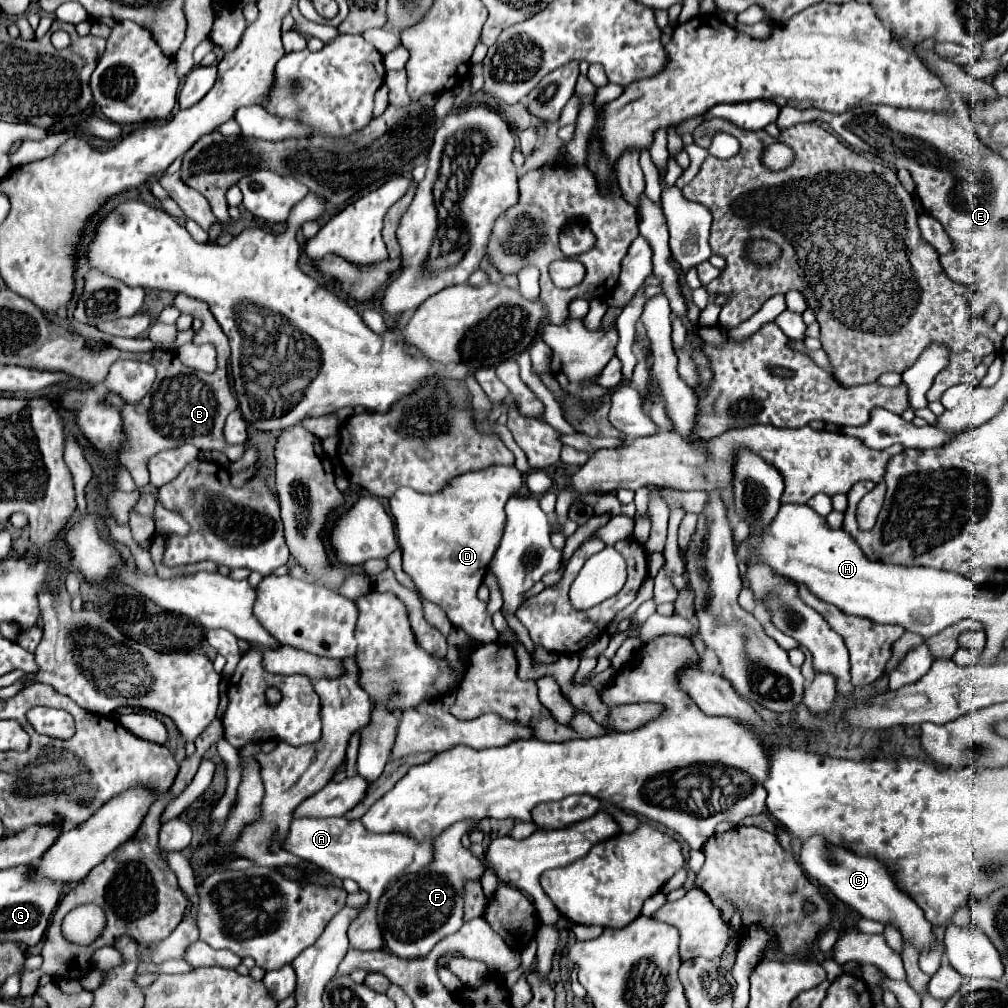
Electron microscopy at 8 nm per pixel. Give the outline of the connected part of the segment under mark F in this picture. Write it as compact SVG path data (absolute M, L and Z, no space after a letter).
M468 819L454 823L453 827L445 829L435 839L435 863L419 871L419 879L417 875L405 875L403 879L399 879L399 883L395 883L395 887L391 887L391 891L387 891L387 895L383 895L383 903L379 903L379 927L381 927L381 933L391 953L405 957L405 959L425 957L443 937L461 929L463 925L463 895L461 895L463 883L467 879L479 879L483 875L483 861L475 859L471 851L461 845L461 837L477 828L480 822L481 820Z

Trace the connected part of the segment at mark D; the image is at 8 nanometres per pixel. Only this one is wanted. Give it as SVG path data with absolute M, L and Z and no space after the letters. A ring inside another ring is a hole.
M487 467L483 471L471 471L467 475L459 475L455 479L455 487L447 487L435 495L423 495L409 487L395 491L389 499L391 515L395 519L397 543L403 553L403 571L411 577L417 591L423 599L439 605L453 627L465 631L475 645L495 643L499 633L491 623L491 615L487 613L487 603L479 601L477 589L487 573L489 561L493 559L505 529L505 503L511 495L519 491L523 483L523 475L515 467Z

